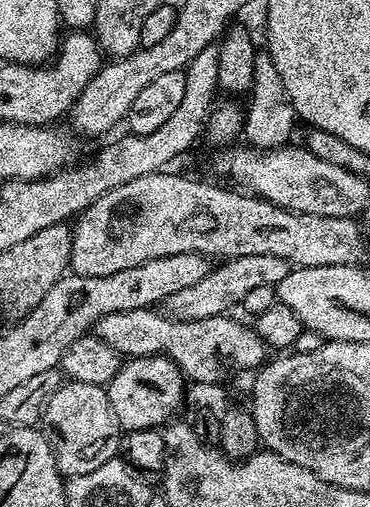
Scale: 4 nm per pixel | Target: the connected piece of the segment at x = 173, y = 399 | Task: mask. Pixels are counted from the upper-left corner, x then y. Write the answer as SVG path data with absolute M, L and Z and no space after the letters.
M133 357L124 360L113 380L105 388L113 415L117 415L120 430L153 429L163 427L172 420L171 416L183 405L183 385L185 378L182 370L168 357Z

